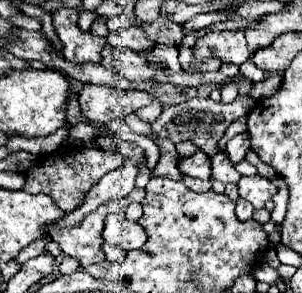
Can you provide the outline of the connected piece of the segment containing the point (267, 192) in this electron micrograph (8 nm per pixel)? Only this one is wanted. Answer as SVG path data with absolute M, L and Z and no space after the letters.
M260 174L244 176L238 182L238 190L240 190L240 196L246 198L254 208L264 208L264 204L278 192L274 182L270 182Z

